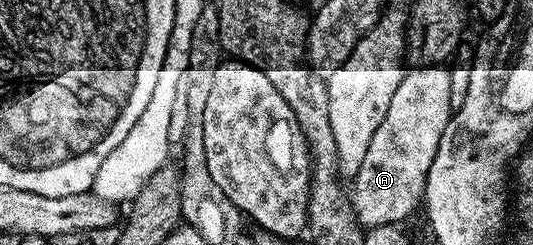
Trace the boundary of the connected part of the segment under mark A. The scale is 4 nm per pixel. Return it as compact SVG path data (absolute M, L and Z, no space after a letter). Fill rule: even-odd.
M425 65L411 70L403 75L399 89L395 89L395 97L391 97L391 105L387 108L387 117L383 117L383 125L375 129L375 137L371 137L371 145L367 145L367 157L363 157L363 165L359 165L359 173L355 177L357 188L351 191L353 212L365 229L388 223L404 224L404 219L416 207L418 210L422 206L431 161L435 161L435 153L439 149L439 137L443 137L443 129L447 129L447 121L454 112L450 100L451 71L448 66Z

